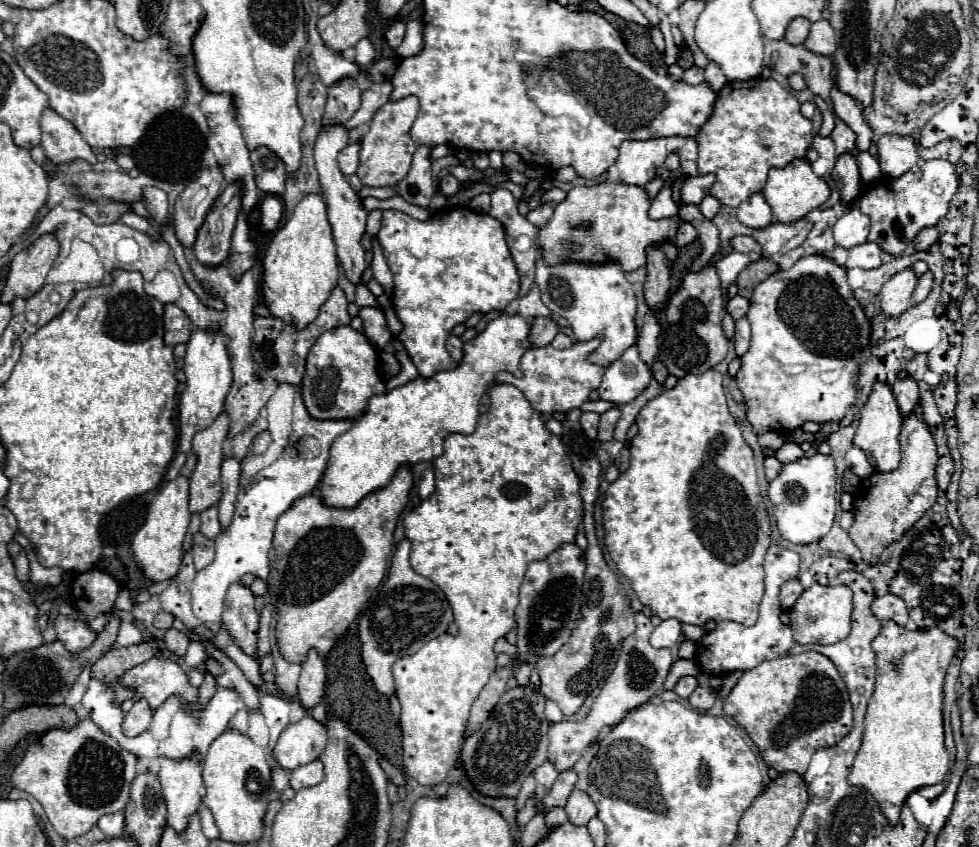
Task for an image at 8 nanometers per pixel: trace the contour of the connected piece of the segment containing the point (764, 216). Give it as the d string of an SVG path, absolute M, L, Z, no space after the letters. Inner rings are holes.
M762 194L750 196L736 210L738 210L738 220L748 228L766 228L772 222L770 206L766 204Z

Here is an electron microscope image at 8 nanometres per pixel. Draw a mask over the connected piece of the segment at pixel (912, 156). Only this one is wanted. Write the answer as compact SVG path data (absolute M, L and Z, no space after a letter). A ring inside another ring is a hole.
M880 136L876 140L878 162L886 176L898 178L904 172L920 172L920 156L918 146L912 136Z

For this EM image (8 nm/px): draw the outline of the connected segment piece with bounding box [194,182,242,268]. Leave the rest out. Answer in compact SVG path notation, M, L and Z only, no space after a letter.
M240 182L228 184L218 200L212 204L204 224L198 230L194 252L196 260L204 266L216 268L228 260L230 240L236 226L236 214L240 210Z

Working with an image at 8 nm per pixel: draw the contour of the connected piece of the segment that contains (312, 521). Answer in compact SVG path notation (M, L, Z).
M402 466L402 468L396 472L396 476L390 480L390 484L388 484L388 486L384 486L384 488L380 488L380 490L376 490L376 492L368 494L368 496L366 496L366 498L364 498L356 508L350 508L350 510L328 508L320 498L316 498L316 496L308 494L308 496L304 496L304 498L296 500L296 502L292 504L292 508L290 508L290 510L286 510L286 512L278 518L278 522L276 522L276 530L274 530L274 544L272 544L272 548L270 548L270 580L268 580L268 598L270 598L270 602L272 602L274 610L276 610L276 640L278 640L278 648L280 648L280 654L282 654L286 660L290 660L290 662L294 662L294 664L302 664L302 662L306 660L306 654L308 654L308 650L310 650L310 648L318 650L318 654L324 658L324 656L332 650L332 646L336 644L336 640L338 640L338 638L348 630L348 626L356 620L356 616L360 614L362 606L368 602L368 598L372 596L372 592L376 590L376 586L382 582L382 578L384 578L384 574L386 574L388 558L390 558L390 554L392 554L394 528L396 528L396 522L398 522L402 510L404 510L408 503L409 492L412 485L413 477L412 472L410 472L410 468L408 468L408 466Z

